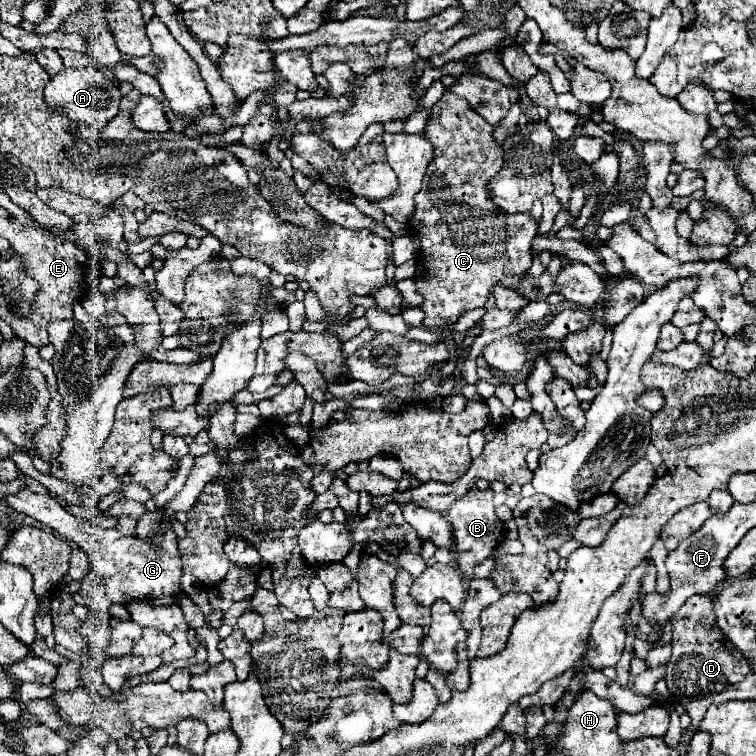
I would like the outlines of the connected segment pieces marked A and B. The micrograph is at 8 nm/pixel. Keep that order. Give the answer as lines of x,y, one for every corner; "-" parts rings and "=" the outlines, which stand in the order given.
87,66
81,70
65,68
55,74
45,86
45,104
49,108
55,108
61,116
67,116
73,122
87,122
95,130
101,130
101,126
105,126
119,112
119,100
119,88
111,80
107,80
95,66
=
471,488
467,496
461,498
461,502
453,504
446,513
447,519
452,525
454,537
455,551
457,554
457,564
461,568
461,572
471,578
471,572
477,564
481,564
485,558
489,558
497,546
497,542
501,542
504,538
504,524
495,513
493,503
493,492
487,490
479,490
479,488

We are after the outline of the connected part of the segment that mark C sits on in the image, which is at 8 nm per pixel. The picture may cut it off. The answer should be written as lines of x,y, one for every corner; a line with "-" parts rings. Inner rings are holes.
445,90
445,94
441,96
441,100
431,108
431,114
427,118
427,126
423,130
423,136
433,144
435,148
435,154
433,154
433,160
429,162
427,166
427,172
425,172
425,178
423,178
423,188
417,192
415,196
415,214
413,218
409,220
409,236
411,238
417,238
419,240
419,256
417,256
417,266
415,266
415,284
417,284
417,292
423,296
423,304
419,306
423,312
425,312
425,318
423,318
423,326
427,330
437,330
439,326
451,326
459,320
461,314
465,314
467,310
475,310
475,308
483,308
487,298
489,298
489,292
491,292
491,286
495,286
503,276
521,276
529,270
532,265
531,256
531,244
533,238
537,235
538,223
531,214
505,214
501,208
493,206
491,198
489,198
489,180
501,170
503,166
503,154
501,154
501,144
497,144
493,140
493,126
487,124
471,106
469,102
465,102
463,98
455,96
453,92

